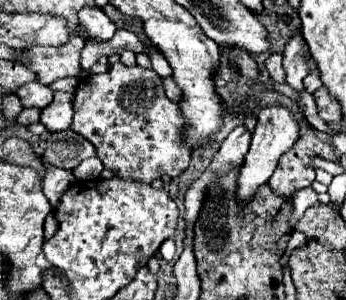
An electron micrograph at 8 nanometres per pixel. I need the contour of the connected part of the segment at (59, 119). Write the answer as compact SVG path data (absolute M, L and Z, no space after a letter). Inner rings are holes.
M54 92L54 100L42 110L40 122L48 128L48 132L56 130L70 130L72 124L72 92Z

